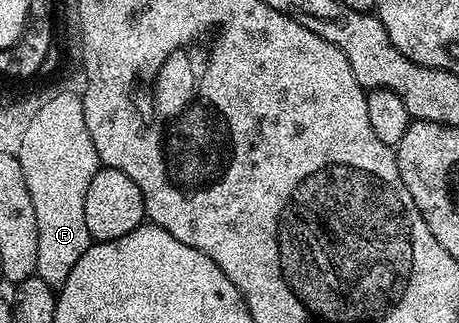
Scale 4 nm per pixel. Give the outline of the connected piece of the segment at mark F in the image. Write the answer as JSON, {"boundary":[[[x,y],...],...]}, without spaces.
{"boundary":[[[76,93],[61,95],[56,97],[55,100],[48,101],[32,117],[31,124],[28,124],[26,131],[23,132],[23,138],[18,146],[16,156],[19,164],[23,164],[23,180],[27,180],[27,192],[31,192],[31,205],[35,207],[35,224],[39,224],[39,260],[37,261],[36,277],[42,278],[48,286],[60,288],[67,280],[67,276],[71,276],[71,268],[75,268],[75,264],[79,264],[79,256],[83,256],[83,252],[87,252],[87,248],[91,244],[87,232],[87,219],[83,217],[83,204],[87,200],[87,187],[91,185],[91,176],[95,176],[95,172],[99,169],[99,159],[95,152],[95,144],[91,140],[91,132],[87,132],[84,101]]]}

